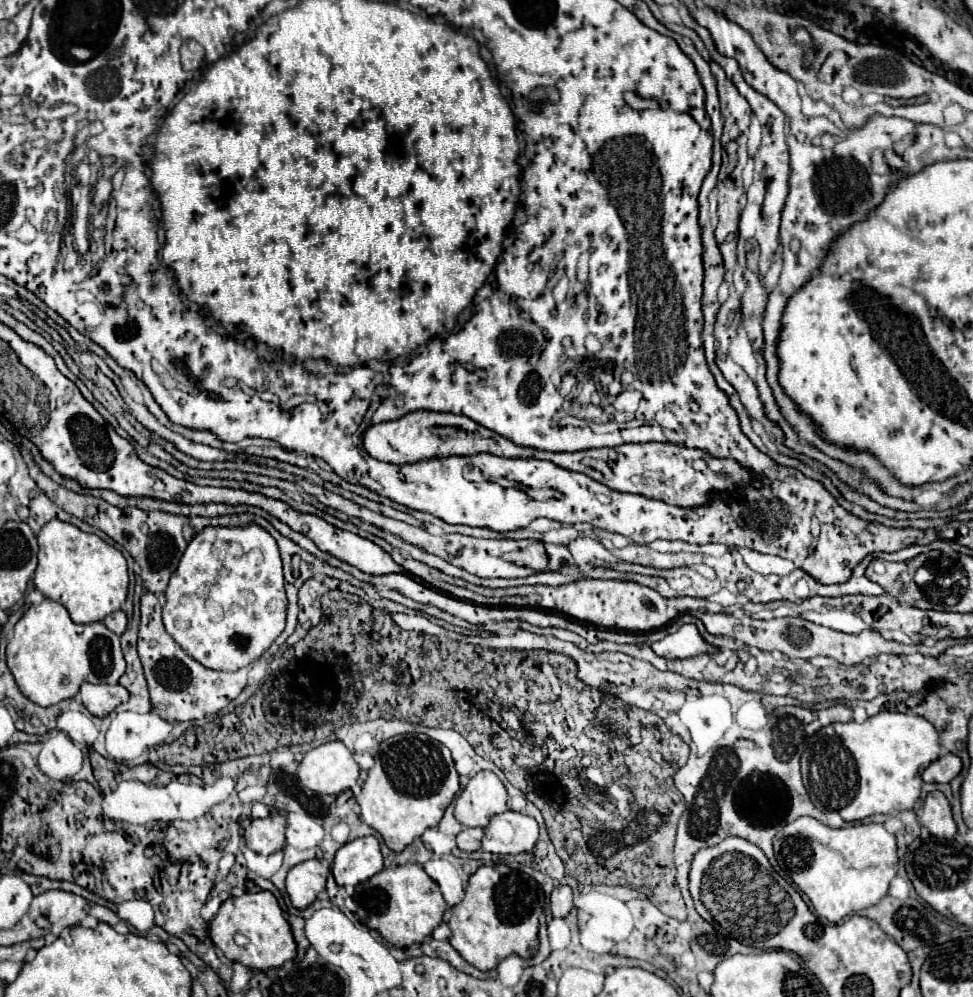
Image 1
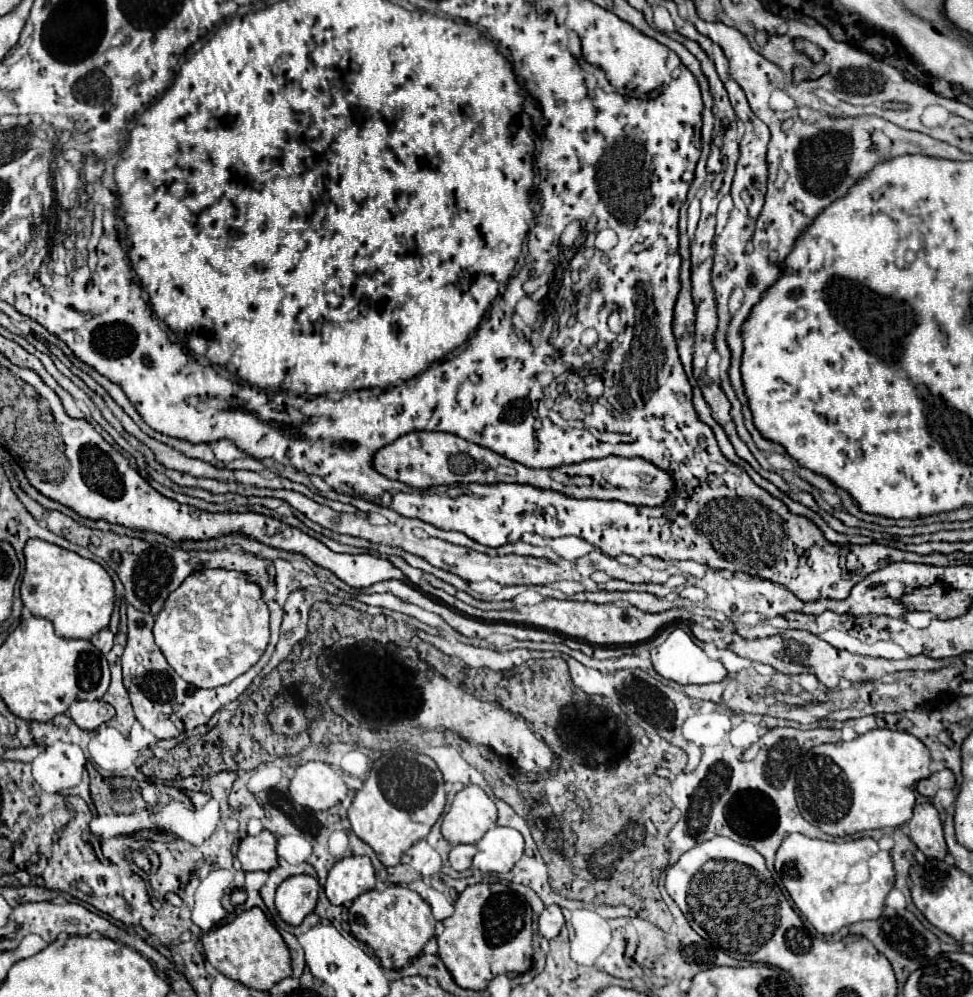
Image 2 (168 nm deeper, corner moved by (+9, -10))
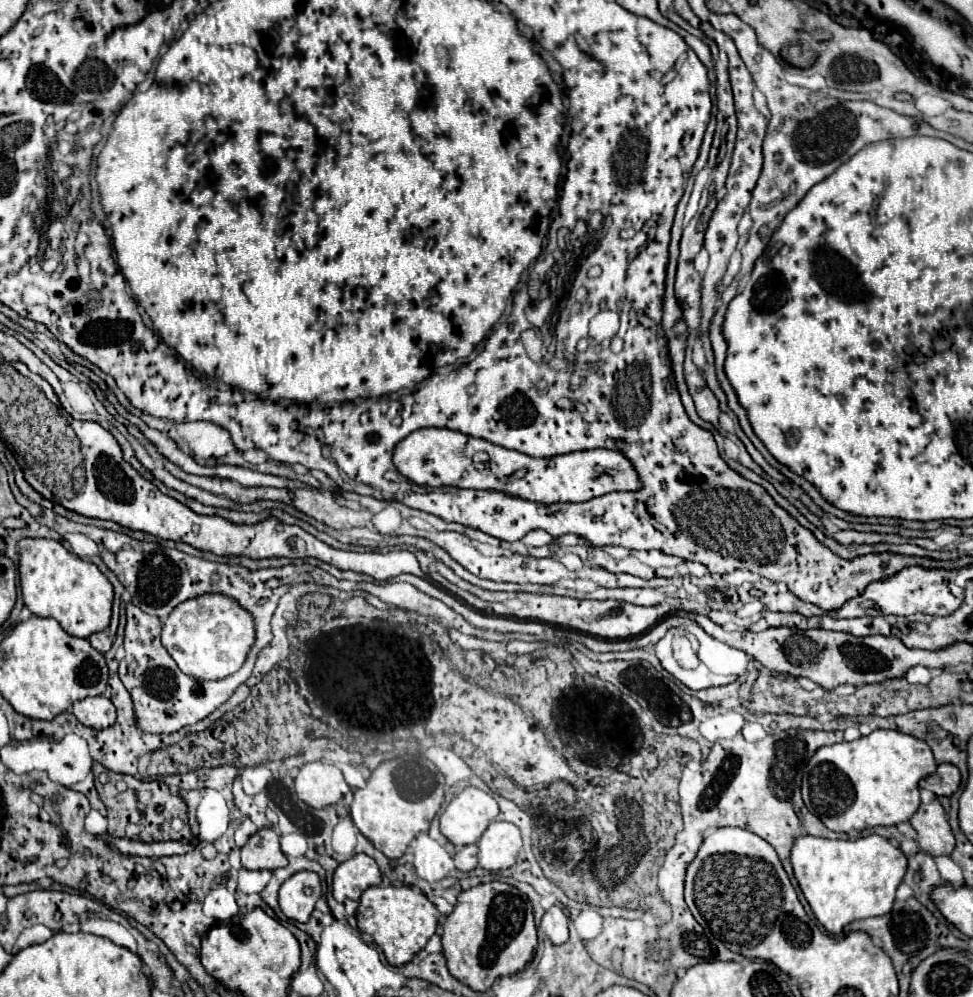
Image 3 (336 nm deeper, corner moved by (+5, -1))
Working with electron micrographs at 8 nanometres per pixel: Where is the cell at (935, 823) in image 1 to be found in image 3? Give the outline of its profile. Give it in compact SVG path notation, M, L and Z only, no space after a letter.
M937 799L931 803L921 803L917 813L909 821L917 831L917 843L925 853L937 855L951 855L955 849L955 837L947 823L945 811Z

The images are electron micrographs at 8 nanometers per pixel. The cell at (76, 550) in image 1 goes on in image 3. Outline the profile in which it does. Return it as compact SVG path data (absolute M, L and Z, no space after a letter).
M53 539L19 541L19 581L25 605L33 615L53 617L73 637L89 637L109 627L113 585L95 563L79 559Z

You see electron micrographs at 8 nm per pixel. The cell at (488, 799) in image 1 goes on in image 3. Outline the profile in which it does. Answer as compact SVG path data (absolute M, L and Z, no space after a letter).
M465 787L441 813L441 833L455 847L477 843L497 815L499 805L491 793L477 787Z

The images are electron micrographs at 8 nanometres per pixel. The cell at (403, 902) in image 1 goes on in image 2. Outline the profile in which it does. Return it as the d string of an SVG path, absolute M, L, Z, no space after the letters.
M387 886L385 890L363 892L353 906L349 908L349 926L351 934L371 946L381 966L387 970L401 970L409 960L417 958L423 952L423 946L435 932L435 918L429 910L429 904L407 886Z

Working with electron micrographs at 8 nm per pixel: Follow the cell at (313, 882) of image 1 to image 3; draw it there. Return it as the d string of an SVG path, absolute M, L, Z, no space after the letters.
M299 871L291 875L279 889L281 911L295 921L305 923L321 897L321 881L313 871Z

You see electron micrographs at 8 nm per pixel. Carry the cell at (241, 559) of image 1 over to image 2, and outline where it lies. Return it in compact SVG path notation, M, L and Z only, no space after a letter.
M211 570L191 574L175 592L169 594L163 612L155 618L155 644L167 658L169 666L195 688L217 688L245 674L265 652L269 642L269 610L261 602L261 588L251 584L243 572Z

